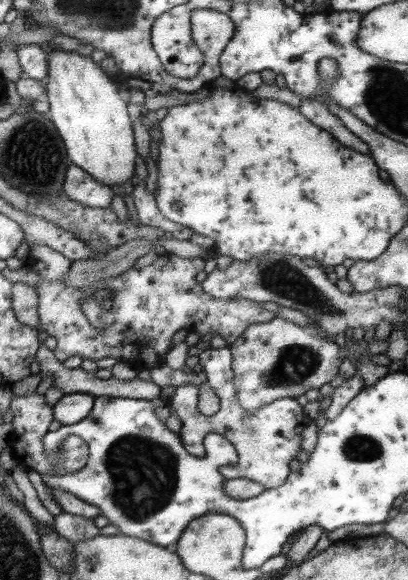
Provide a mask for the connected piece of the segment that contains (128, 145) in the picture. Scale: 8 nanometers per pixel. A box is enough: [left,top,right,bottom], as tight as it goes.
[45,48,136,186]

